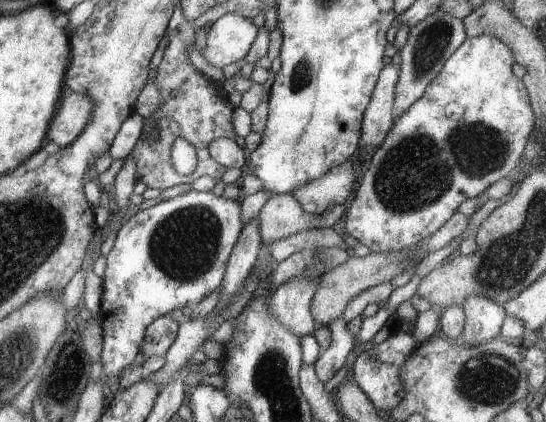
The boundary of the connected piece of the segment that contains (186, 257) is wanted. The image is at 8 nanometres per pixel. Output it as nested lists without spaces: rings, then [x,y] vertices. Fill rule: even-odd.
[[[189,191],[159,202],[147,210],[139,210],[128,218],[120,230],[109,254],[103,280],[100,324],[103,328],[103,382],[108,393],[119,391],[121,370],[130,366],[139,354],[147,328],[161,316],[176,308],[195,307],[203,298],[213,294],[222,284],[226,265],[238,242],[243,222],[241,204],[210,192]]]

